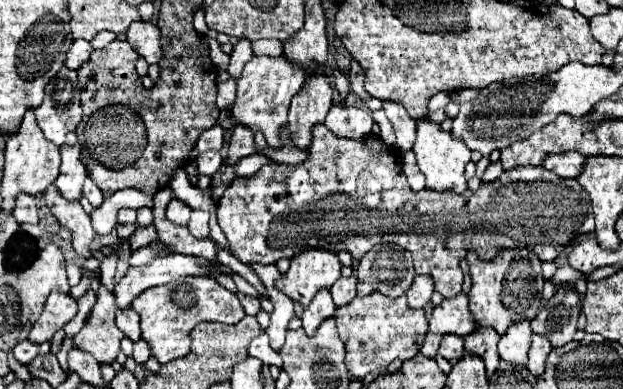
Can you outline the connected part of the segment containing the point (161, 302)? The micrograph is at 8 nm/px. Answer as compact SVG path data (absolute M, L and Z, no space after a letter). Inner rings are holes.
M186 277L186 279L178 279L178 283L146 289L142 295L138 295L138 299L134 299L132 307L142 317L142 323L140 323L142 339L150 345L152 355L160 363L170 363L190 353L188 335L198 323L218 321L218 323L234 325L246 315L238 297L226 291L212 277Z

